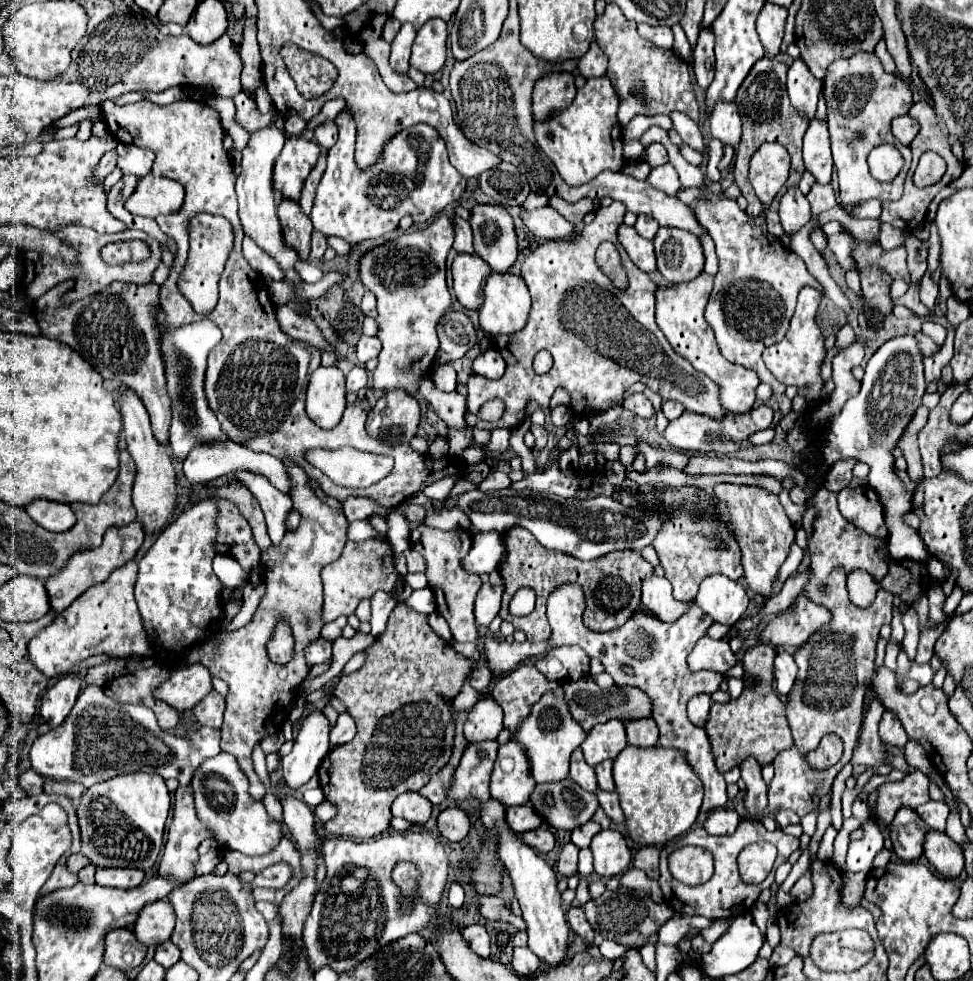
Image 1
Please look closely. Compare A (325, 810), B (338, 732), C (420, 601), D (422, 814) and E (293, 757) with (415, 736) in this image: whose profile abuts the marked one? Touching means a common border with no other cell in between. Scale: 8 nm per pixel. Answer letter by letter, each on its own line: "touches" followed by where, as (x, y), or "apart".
A: touches (334, 807)
B: touches (353, 735)
C: touches (415, 609)
D: touches (397, 797)
E: touches (321, 761)

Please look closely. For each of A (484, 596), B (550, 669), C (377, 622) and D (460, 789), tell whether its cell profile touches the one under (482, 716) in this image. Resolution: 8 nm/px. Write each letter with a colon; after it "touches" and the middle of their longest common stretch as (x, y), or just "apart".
A: apart
B: apart
C: apart
D: touches (483, 740)

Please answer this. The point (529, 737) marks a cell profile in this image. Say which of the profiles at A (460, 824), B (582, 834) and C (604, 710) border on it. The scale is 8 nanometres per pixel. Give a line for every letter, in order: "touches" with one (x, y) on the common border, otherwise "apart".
A: apart
B: apart
C: touches (571, 711)

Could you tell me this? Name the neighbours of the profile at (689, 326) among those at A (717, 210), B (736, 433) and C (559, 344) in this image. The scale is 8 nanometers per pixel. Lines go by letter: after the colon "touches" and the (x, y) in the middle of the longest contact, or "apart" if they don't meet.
A: touches (717, 341)
B: touches (744, 412)
C: touches (686, 358)

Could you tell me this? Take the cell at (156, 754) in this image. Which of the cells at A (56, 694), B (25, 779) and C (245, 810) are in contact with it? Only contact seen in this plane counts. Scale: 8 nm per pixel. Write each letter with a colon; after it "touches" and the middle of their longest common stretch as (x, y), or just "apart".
A: touches (69, 711)
B: touches (37, 773)
C: touches (200, 764)

